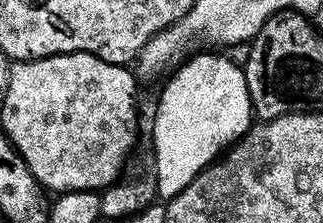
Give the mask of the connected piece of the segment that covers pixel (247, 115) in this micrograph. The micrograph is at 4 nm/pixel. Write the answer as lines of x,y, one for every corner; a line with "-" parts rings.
204,52
201,56
192,56
165,84
164,89
160,92
160,101
156,104
156,117
152,120
152,148
156,151
156,172
154,171
154,179
156,181
156,195
161,201
167,202
173,196
178,195
186,186
190,186
190,182
194,179
203,168
208,167
227,149
236,143
254,123
254,113
252,111
252,103
250,102
250,94
246,86
246,78
244,77
244,69
239,63
235,64
232,60
227,60
224,56
215,56
212,52

